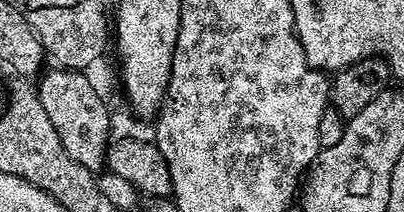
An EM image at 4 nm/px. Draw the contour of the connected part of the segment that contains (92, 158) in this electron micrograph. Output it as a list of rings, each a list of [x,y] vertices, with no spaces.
[[[59,66],[45,74],[38,85],[41,104],[52,126],[58,132],[66,153],[76,159],[92,173],[100,174],[105,171],[105,156],[108,153],[110,137],[108,127],[112,120],[108,117],[108,108],[100,97],[100,92],[87,80],[85,73],[80,70],[69,70]]]

